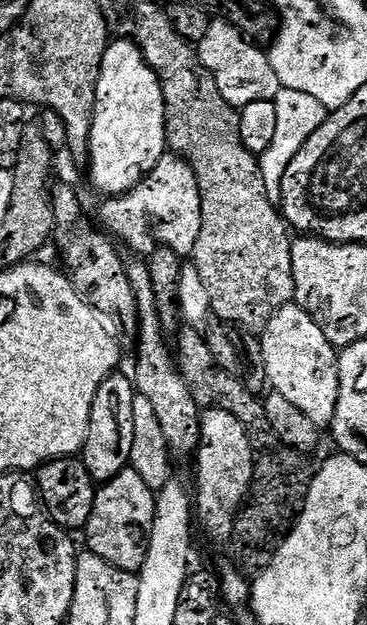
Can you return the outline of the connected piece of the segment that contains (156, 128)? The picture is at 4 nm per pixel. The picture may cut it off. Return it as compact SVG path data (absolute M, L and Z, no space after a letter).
M112 39L105 50L105 58L101 62L101 74L97 82L97 98L95 99L95 113L93 114L93 126L91 127L91 151L89 153L91 184L97 191L104 192L104 197L114 198L116 196L123 196L127 192L133 190L145 177L147 177L147 175L149 175L149 173L151 173L153 166L157 166L157 162L167 151L167 111L165 110L163 88L159 85L159 79L152 68L145 62L139 50L139 45L135 43L134 39Z

